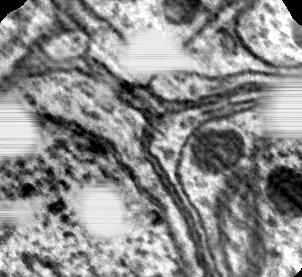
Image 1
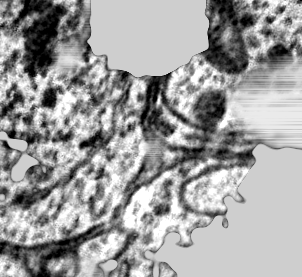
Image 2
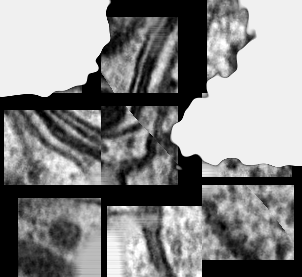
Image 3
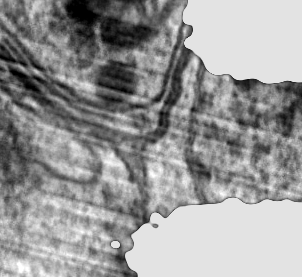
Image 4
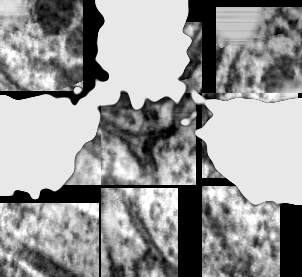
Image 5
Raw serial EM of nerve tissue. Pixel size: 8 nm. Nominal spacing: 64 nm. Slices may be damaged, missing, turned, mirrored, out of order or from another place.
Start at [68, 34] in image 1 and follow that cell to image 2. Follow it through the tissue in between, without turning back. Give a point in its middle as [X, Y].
[63, 266]

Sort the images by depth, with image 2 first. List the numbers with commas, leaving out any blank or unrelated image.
2, 4, 5, 3, 1

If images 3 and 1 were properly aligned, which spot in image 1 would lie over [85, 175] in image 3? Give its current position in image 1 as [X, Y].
[201, 76]

